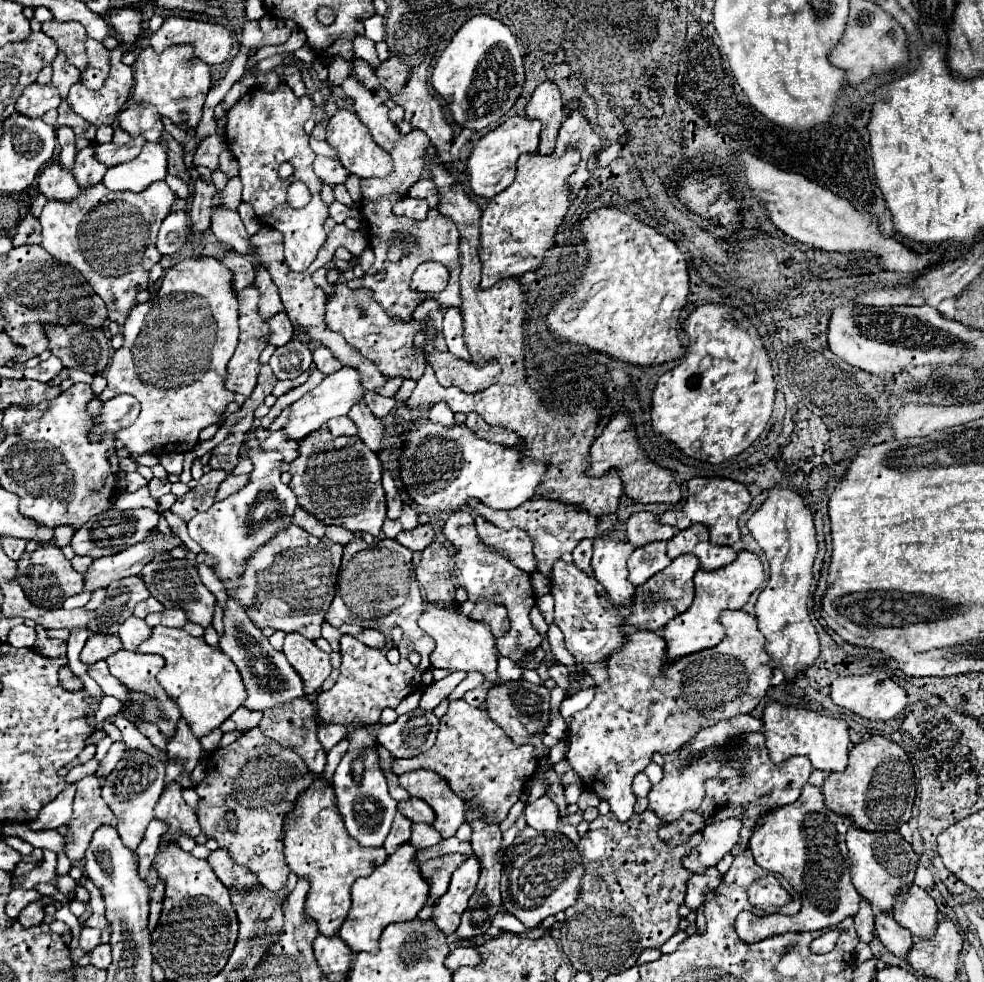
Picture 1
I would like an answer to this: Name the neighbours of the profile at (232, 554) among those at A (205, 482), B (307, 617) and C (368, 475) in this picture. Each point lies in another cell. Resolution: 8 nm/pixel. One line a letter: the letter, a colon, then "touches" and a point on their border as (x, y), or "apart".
A: touches (201, 511)
B: touches (256, 550)
C: touches (293, 493)

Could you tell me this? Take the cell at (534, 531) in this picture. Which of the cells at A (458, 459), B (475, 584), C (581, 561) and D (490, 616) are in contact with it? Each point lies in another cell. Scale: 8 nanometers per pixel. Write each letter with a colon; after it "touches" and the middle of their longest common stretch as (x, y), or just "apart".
A: touches (497, 508)
B: touches (470, 511)
C: touches (580, 541)
D: apart

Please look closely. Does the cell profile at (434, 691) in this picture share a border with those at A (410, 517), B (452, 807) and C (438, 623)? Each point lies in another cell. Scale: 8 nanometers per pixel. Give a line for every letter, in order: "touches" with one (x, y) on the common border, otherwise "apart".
A: apart
B: apart
C: touches (459, 671)

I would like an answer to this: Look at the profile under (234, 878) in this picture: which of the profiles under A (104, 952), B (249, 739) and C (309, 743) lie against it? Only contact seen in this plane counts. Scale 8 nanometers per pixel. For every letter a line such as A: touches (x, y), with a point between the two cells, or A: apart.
A: apart
B: touches (240, 865)
C: apart

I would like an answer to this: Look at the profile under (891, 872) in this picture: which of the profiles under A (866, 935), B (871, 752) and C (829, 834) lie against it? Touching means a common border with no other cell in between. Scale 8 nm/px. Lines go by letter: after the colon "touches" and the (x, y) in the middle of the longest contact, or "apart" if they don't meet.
A: touches (869, 902)
B: touches (873, 830)
C: touches (849, 864)

